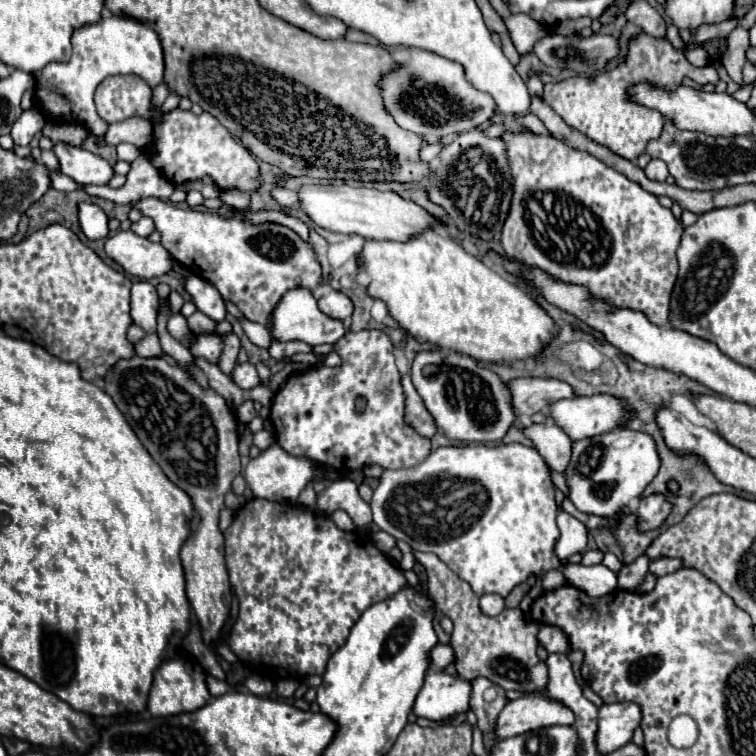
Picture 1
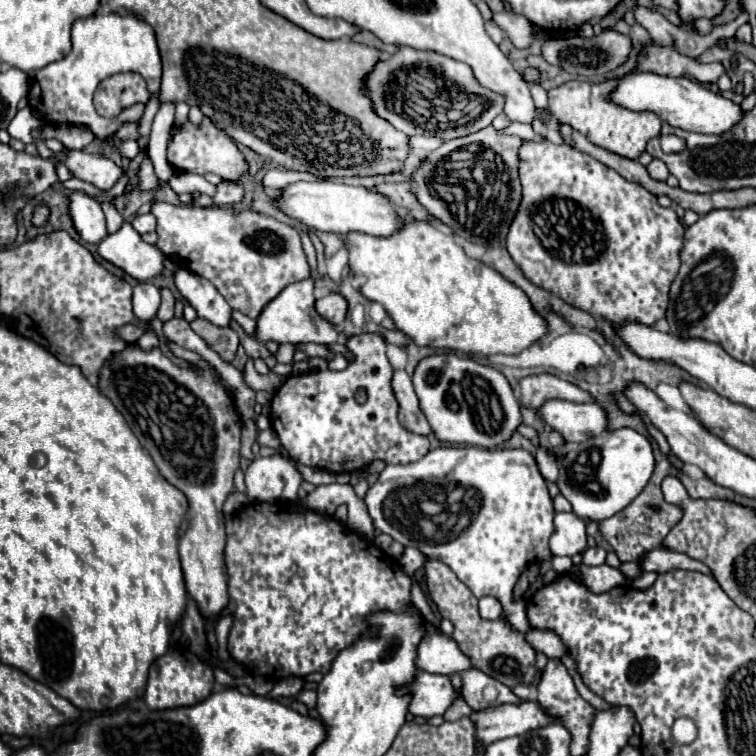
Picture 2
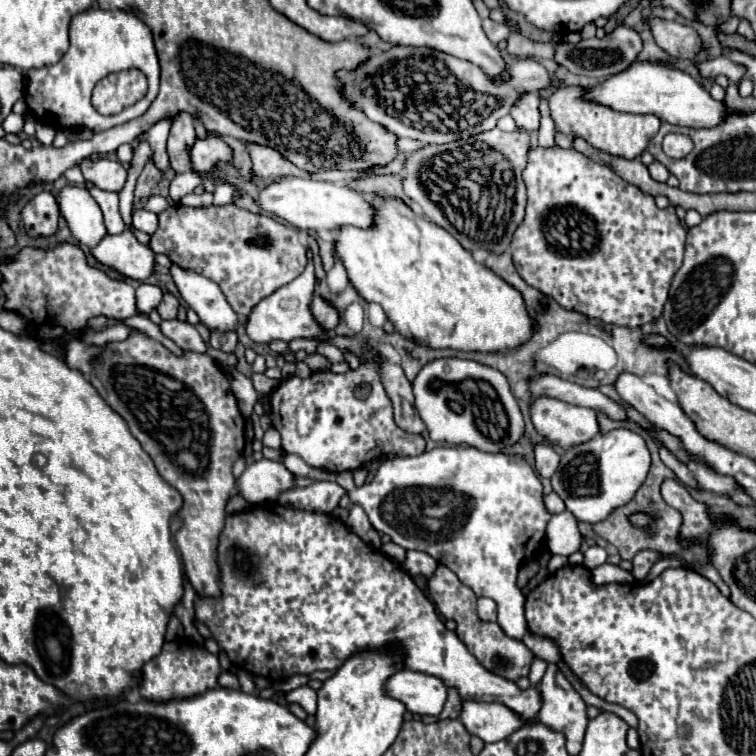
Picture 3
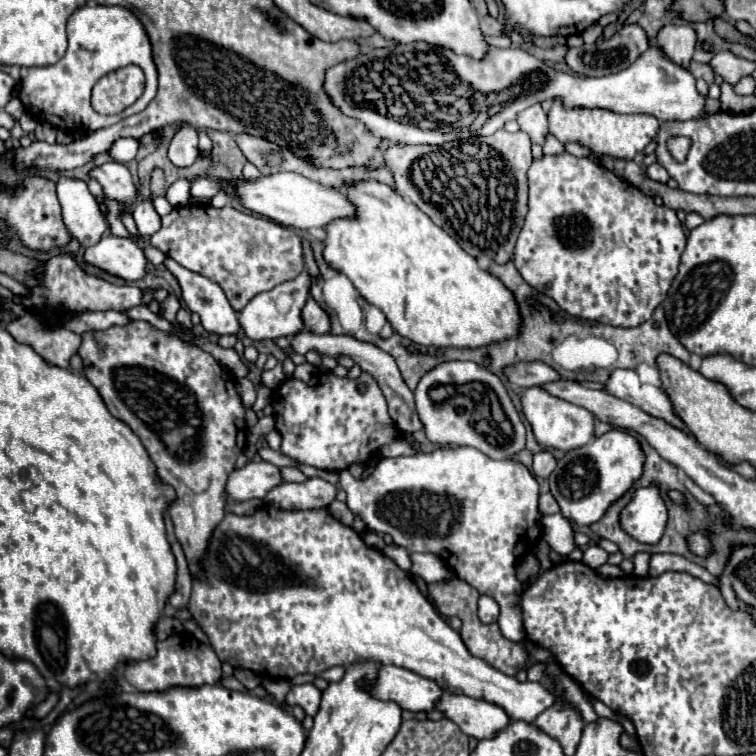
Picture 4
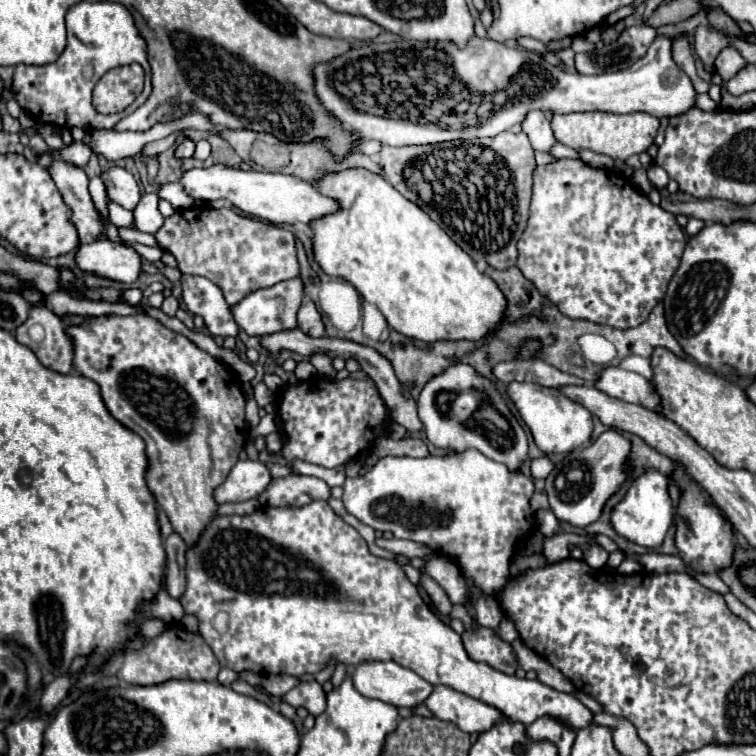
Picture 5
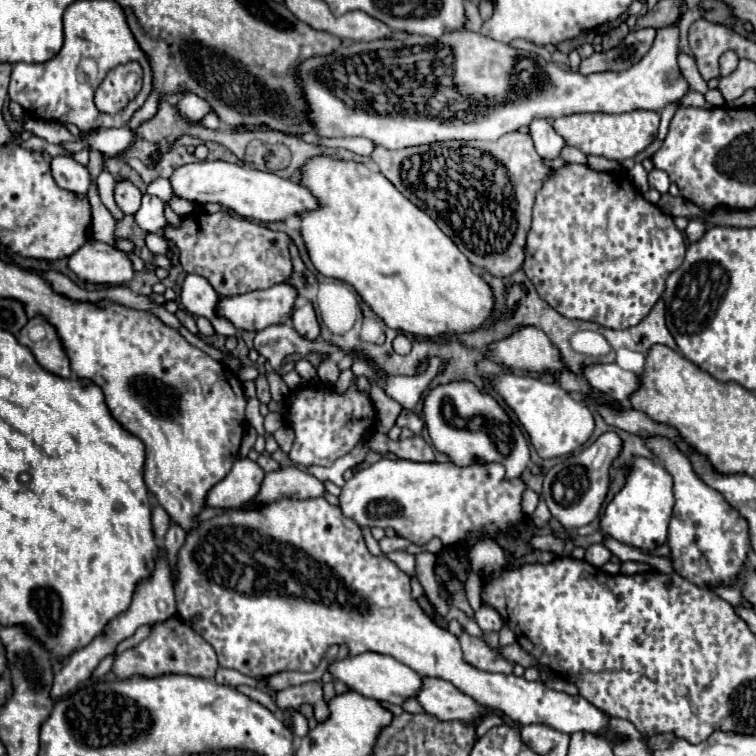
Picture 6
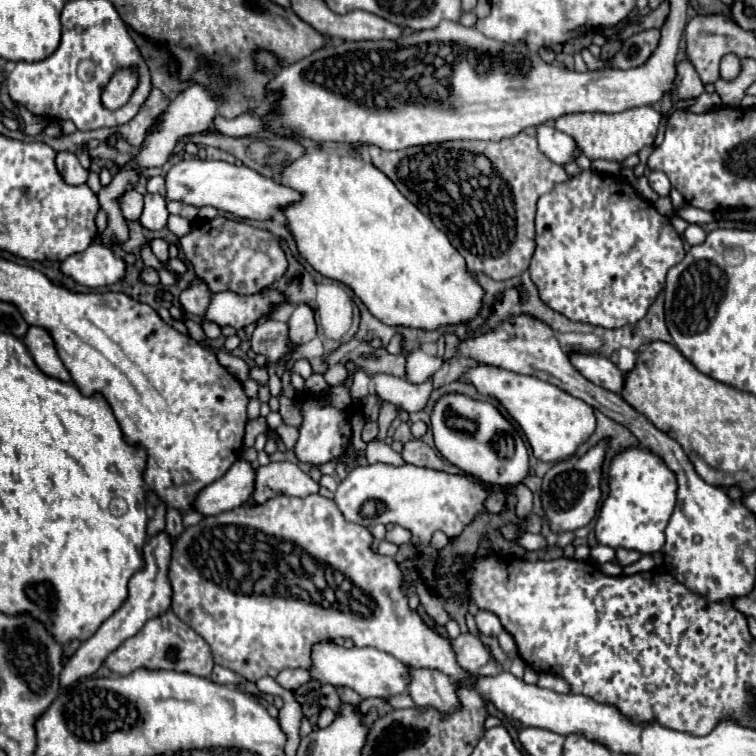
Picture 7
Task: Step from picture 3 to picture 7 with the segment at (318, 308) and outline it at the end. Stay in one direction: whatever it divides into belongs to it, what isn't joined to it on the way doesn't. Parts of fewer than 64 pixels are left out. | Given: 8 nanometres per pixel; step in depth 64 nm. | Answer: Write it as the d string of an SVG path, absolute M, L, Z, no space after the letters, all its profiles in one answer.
M300 304L294 308L292 316L288 318L288 340L290 346L302 346L316 338L316 322L314 322L314 310L306 304Z

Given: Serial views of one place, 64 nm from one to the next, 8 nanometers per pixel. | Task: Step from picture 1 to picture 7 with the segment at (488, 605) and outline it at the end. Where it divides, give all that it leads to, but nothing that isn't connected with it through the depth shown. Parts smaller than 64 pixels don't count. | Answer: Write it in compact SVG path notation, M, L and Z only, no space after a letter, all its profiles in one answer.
M480 610L480 612L476 614L476 626L478 626L480 634L492 636L492 638L498 638L500 632L502 632L500 620L498 620L492 612L486 612L486 610Z

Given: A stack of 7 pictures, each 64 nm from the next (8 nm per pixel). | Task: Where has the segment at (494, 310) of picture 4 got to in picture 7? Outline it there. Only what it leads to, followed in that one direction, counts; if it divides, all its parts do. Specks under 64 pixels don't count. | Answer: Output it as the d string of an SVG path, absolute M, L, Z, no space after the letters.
M322 148L308 150L304 156L286 164L280 184L298 190L302 200L282 208L288 230L296 240L298 254L322 276L346 284L378 320L390 326L410 326L436 330L446 324L466 322L476 316L484 290L470 278L464 258L450 244L428 216L406 200L394 182L374 164L352 154L334 154Z

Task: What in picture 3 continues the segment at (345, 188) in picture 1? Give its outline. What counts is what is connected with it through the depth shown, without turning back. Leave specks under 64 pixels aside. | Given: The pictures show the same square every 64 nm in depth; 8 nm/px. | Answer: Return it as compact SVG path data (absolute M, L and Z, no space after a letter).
M282 176L278 182L268 182L260 190L256 190L252 198L264 212L286 220L298 230L338 230L342 226L368 228L374 214L370 200L360 192L332 182L316 182L296 176Z

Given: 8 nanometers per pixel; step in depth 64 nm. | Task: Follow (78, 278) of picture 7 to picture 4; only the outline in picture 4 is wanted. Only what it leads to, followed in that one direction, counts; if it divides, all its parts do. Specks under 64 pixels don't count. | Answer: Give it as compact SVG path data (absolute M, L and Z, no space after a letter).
M104 234L98 244L84 250L84 260L124 282L136 282L146 274L146 256L142 248L128 238Z

